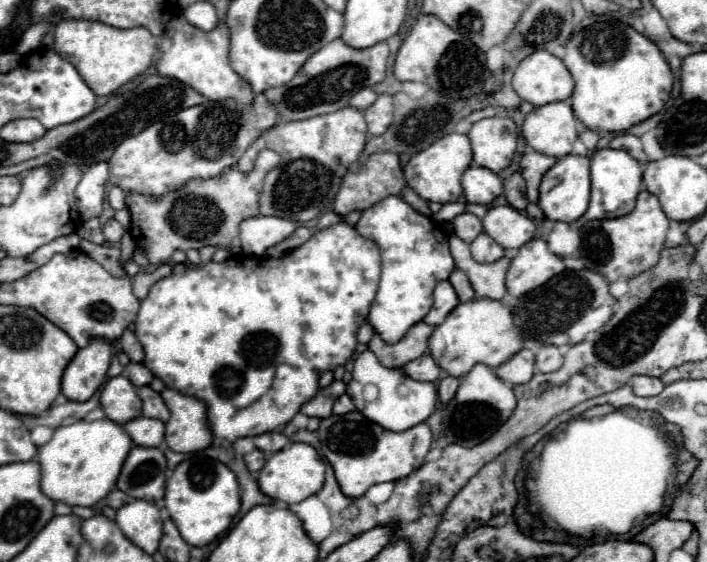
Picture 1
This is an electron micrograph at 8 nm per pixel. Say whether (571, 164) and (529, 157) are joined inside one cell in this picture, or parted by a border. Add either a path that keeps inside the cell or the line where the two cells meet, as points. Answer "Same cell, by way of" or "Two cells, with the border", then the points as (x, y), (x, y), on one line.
Two cells, with the border (538, 204), (539, 186), (541, 180), (543, 179), (543, 176), (546, 174), (546, 171), (548, 171), (548, 169), (551, 169), (556, 164), (557, 158)

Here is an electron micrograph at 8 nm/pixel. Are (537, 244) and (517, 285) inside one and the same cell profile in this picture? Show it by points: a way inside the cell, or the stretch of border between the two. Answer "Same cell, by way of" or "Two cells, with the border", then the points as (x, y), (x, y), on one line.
Same cell, by way of (543, 261)

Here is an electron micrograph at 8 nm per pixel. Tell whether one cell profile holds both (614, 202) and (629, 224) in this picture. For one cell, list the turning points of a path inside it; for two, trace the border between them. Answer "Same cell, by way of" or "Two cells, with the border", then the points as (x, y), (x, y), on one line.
Two cells, with the border (579, 226), (588, 221), (628, 215), (628, 213), (634, 210), (637, 196), (644, 189)

